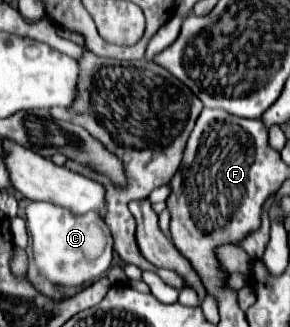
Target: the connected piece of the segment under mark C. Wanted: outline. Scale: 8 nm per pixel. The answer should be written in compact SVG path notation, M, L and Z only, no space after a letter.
M30 202L26 206L26 226L32 236L32 254L40 276L54 286L78 288L100 280L112 264L112 234L104 220L94 212L74 216L66 208L48 202Z

